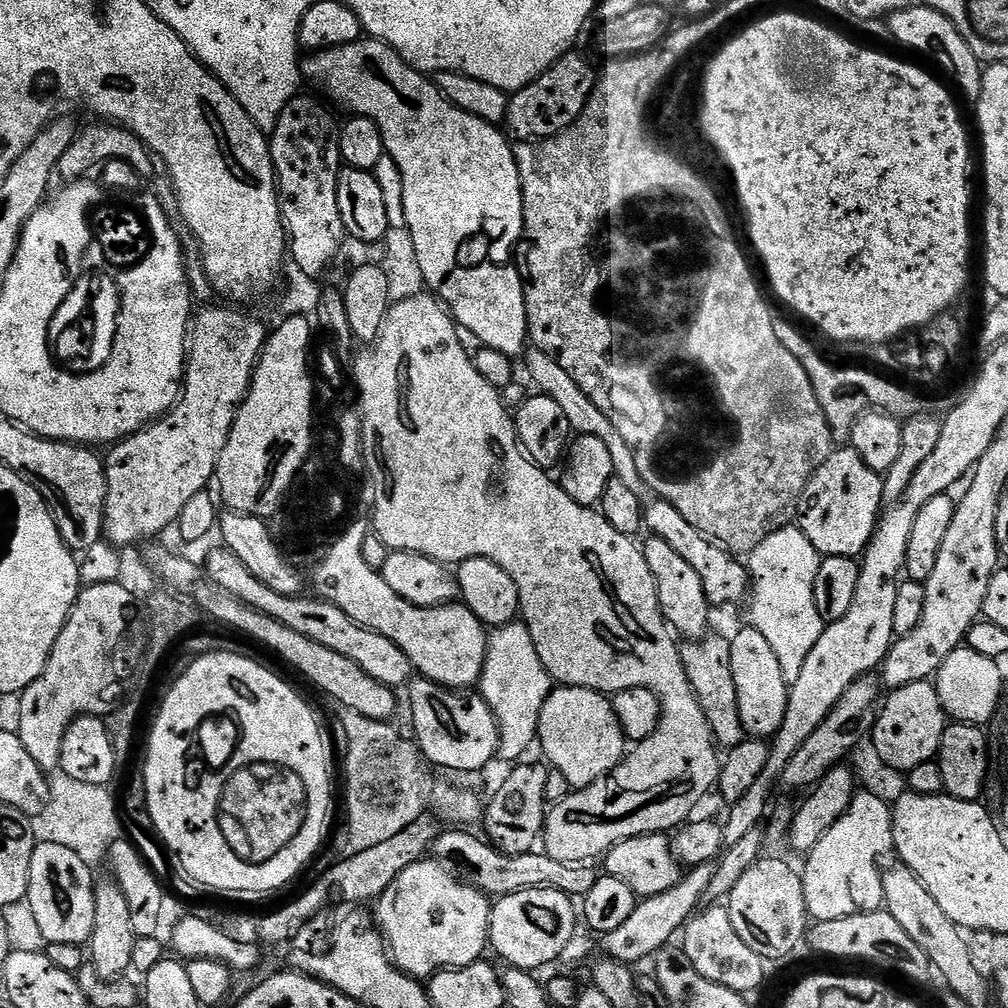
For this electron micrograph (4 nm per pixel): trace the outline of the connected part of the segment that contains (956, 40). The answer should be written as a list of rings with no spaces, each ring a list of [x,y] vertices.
[[[913,6],[904,8],[900,12],[887,17],[886,25],[892,31],[892,36],[900,44],[905,44],[908,48],[913,48],[916,52],[921,52],[924,56],[929,56],[936,64],[941,64],[950,75],[956,79],[956,84],[969,96],[972,102],[979,100],[982,90],[982,62],[970,50],[966,38],[958,34],[954,22],[950,18],[943,16],[938,10],[925,8],[923,6]]]

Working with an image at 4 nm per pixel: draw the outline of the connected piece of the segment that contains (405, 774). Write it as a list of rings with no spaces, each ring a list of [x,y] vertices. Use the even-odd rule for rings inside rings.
[[[350,706],[335,709],[344,727],[348,753],[344,756],[344,804],[348,807],[347,855],[389,841],[427,813],[434,791],[433,769],[415,739],[403,736],[391,723],[358,714]]]

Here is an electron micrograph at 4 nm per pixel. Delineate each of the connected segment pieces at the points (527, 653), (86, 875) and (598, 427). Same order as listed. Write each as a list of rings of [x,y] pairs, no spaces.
[[[513,622],[493,627],[488,632],[488,653],[480,675],[478,692],[488,703],[497,720],[497,728],[500,731],[500,760],[519,761],[527,757],[524,755],[534,748],[538,740],[538,722],[542,718],[542,706],[546,706],[546,698],[550,698],[553,687],[552,676],[546,670],[546,666],[542,666],[542,658],[538,658],[538,646],[534,646],[532,629],[527,628],[522,622]]]
[[[46,842],[37,843],[30,862],[27,899],[37,918],[42,938],[48,944],[70,942],[87,945],[94,930],[94,875],[93,869],[74,850]]]
[[[532,346],[527,349],[527,360],[529,378],[540,387],[537,389],[543,395],[554,398],[554,402],[558,402],[558,406],[562,406],[573,433],[602,438],[602,442],[606,442],[607,448],[610,449],[611,460],[614,461],[615,479],[626,482],[626,486],[630,486],[630,490],[643,493],[646,485],[640,480],[640,476],[635,470],[634,455],[630,452],[626,438],[622,438],[622,434],[618,434],[618,426],[614,426],[614,422],[610,422],[610,418],[606,418],[606,414],[602,414],[602,410],[598,410],[598,406],[594,406],[592,399],[580,389],[578,382],[574,382],[574,378],[570,378],[570,374],[566,374],[566,370],[562,370],[562,366],[558,366],[558,362],[554,358],[550,358],[550,354],[546,354],[541,348]]]

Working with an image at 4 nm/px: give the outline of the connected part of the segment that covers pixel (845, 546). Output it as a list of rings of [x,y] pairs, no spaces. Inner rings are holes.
[[[851,446],[837,447],[814,470],[810,482],[804,488],[802,503],[798,508],[798,526],[810,538],[821,557],[859,557],[876,533],[882,515],[884,482],[881,473],[870,470]]]

